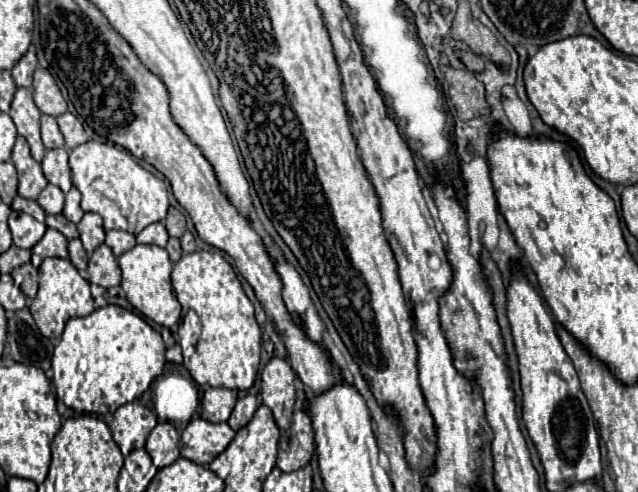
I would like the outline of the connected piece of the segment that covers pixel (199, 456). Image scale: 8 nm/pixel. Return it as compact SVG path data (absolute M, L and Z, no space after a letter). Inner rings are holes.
M193 419L181 435L181 457L209 465L233 441L235 431L227 423Z

